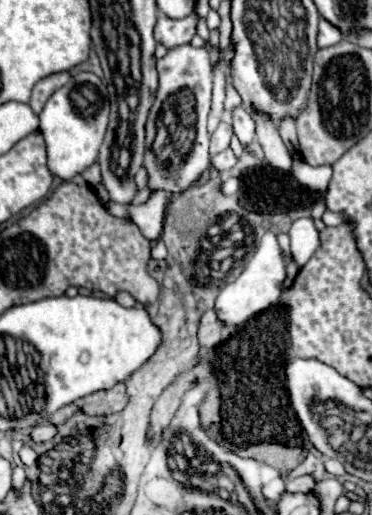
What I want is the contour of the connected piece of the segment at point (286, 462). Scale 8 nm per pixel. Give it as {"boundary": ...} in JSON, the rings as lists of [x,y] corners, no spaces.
{"boundary":[[[256,444],[254,450],[240,450],[238,456],[242,458],[252,458],[262,464],[270,464],[278,468],[280,476],[288,476],[290,470],[294,470],[304,458],[306,450],[302,448],[286,448],[282,444]]]}

